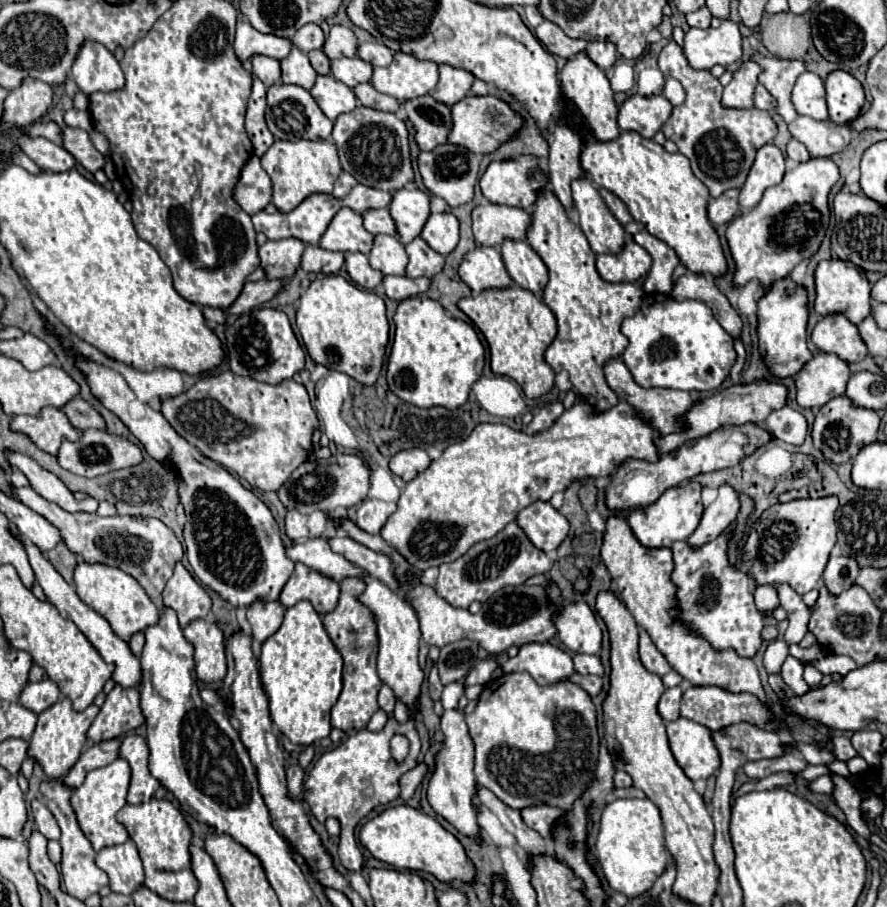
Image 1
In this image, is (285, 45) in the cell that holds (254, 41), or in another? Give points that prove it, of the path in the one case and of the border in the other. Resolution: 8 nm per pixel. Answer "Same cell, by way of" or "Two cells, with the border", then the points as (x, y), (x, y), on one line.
Same cell, by way of (270, 43)

